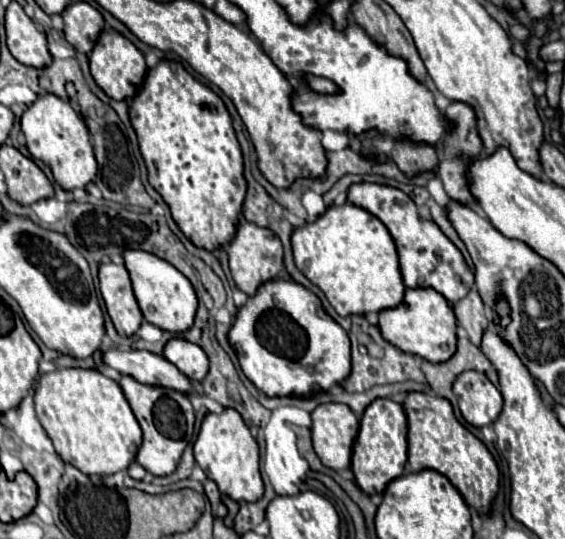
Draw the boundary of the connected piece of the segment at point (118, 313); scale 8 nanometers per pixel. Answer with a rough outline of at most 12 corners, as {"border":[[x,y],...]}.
{"border":[[101,264],[99,290],[119,336],[133,336],[143,314],[127,268]]}

